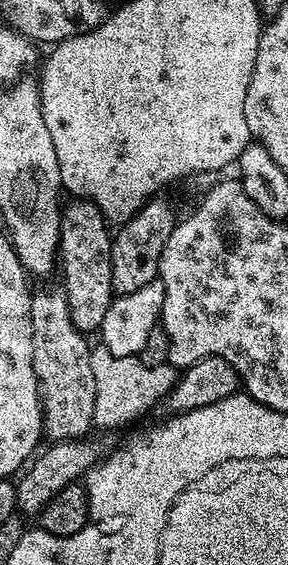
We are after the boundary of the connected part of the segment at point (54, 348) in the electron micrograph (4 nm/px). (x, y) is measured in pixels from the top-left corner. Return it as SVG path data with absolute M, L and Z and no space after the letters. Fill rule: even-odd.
M62 289L43 290L40 294L34 293L31 297L31 368L39 381L39 402L43 405L43 433L51 442L68 442L78 438L86 438L93 430L95 420L95 405L97 404L97 380L93 380L93 364L91 363L92 347L87 346L88 335L77 328L73 328L73 320L69 320L69 304L65 300Z

